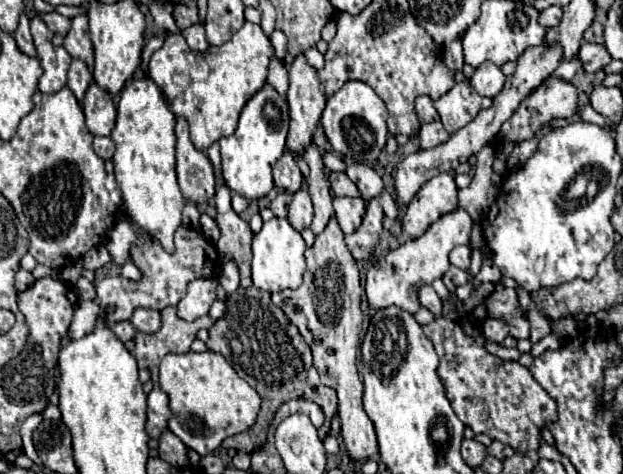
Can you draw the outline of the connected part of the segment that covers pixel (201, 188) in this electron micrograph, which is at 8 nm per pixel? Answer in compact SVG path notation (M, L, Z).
M176 118L176 172L178 186L186 200L208 204L216 194L216 176L206 152L194 148L184 118Z

